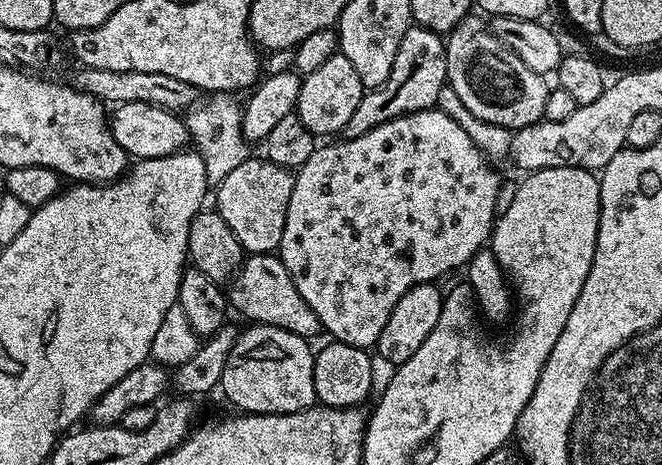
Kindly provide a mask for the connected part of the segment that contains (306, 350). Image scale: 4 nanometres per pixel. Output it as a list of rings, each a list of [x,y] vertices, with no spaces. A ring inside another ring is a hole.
[[[253,324],[247,325],[248,329],[241,331],[237,340],[230,350],[230,358],[226,358],[226,370],[222,370],[222,378],[220,379],[219,391],[224,392],[224,396],[233,404],[233,409],[239,410],[244,414],[255,414],[257,416],[281,416],[287,412],[305,412],[308,408],[313,407],[317,403],[316,391],[314,390],[314,348],[311,348],[309,341],[298,334],[290,334],[290,330],[282,330],[278,326],[270,326],[269,324]]]

